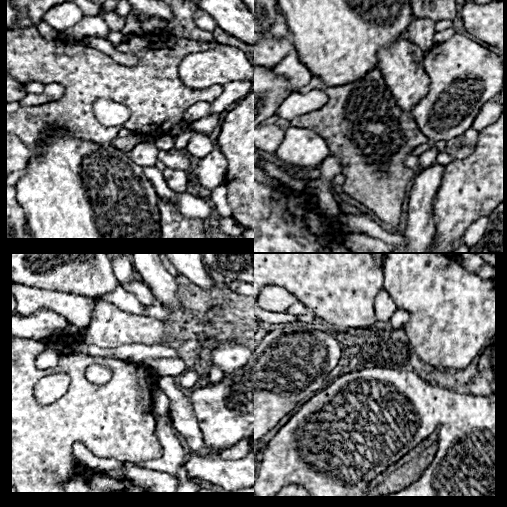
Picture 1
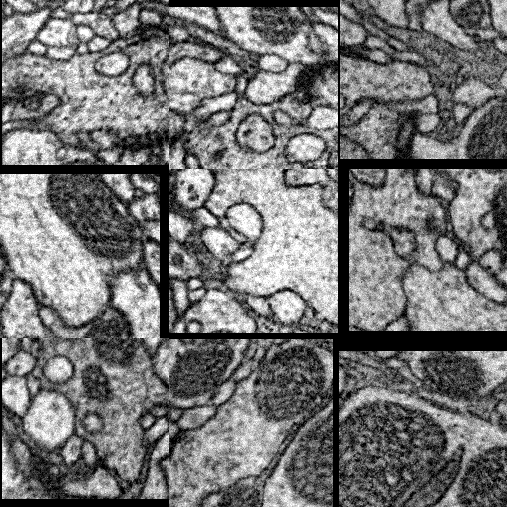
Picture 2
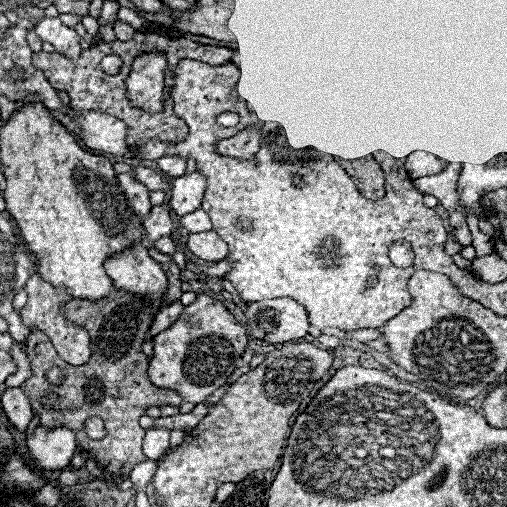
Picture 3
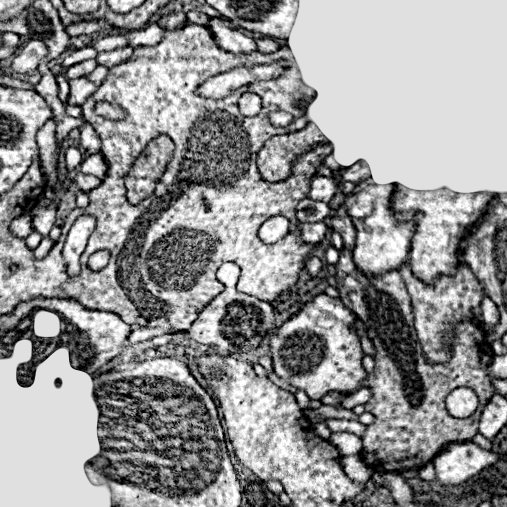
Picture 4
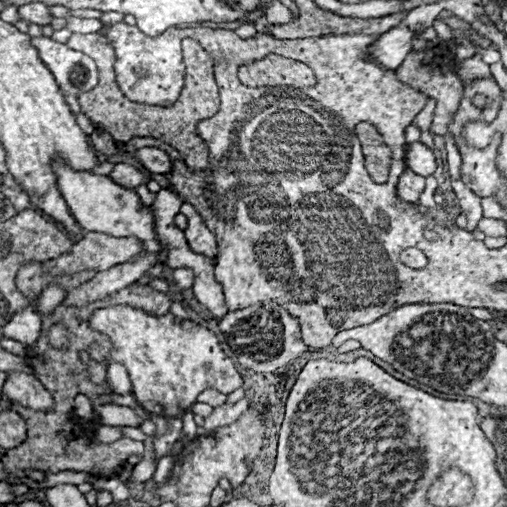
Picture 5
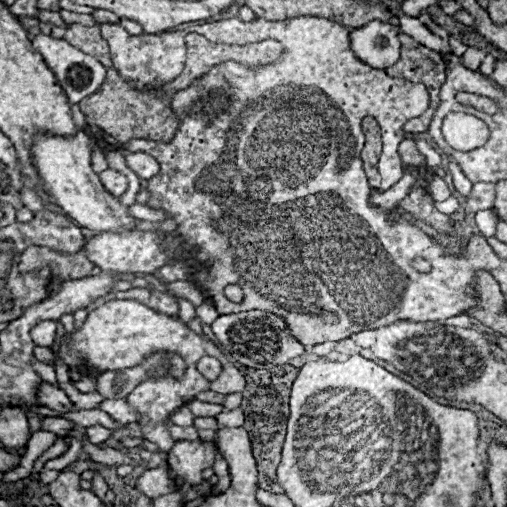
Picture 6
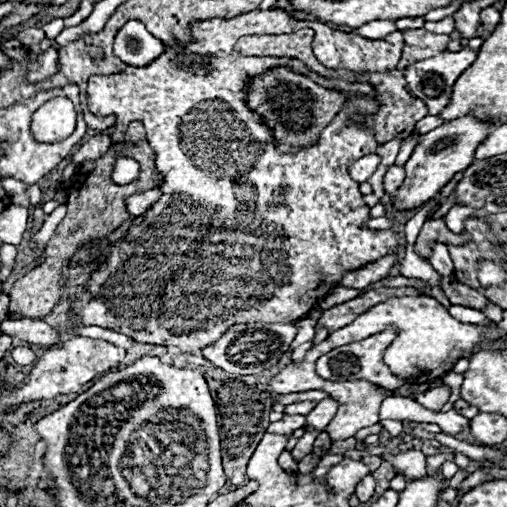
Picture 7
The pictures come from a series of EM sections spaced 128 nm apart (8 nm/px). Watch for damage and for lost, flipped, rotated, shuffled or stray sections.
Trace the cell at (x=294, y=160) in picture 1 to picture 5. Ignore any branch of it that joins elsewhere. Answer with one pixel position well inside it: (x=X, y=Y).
(x=68, y=500)

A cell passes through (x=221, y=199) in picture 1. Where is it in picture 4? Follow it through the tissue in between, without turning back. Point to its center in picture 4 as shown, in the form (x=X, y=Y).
(x=308, y=211)

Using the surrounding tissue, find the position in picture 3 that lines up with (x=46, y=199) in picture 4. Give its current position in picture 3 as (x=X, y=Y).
(x=467, y=205)

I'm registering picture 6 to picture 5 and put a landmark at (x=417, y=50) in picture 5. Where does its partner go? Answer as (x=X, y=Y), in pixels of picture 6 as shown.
(x=409, y=51)

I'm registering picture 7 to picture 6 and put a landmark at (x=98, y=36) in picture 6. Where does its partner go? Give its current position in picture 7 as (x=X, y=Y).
(x=411, y=42)

